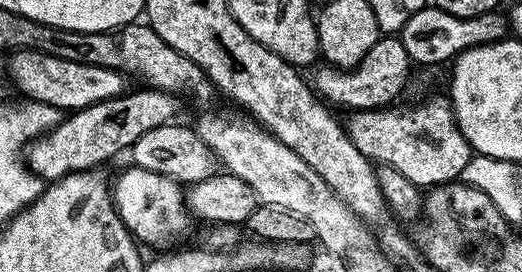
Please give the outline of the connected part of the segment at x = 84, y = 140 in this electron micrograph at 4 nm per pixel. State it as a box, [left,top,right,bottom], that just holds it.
[24,87,179,182]

